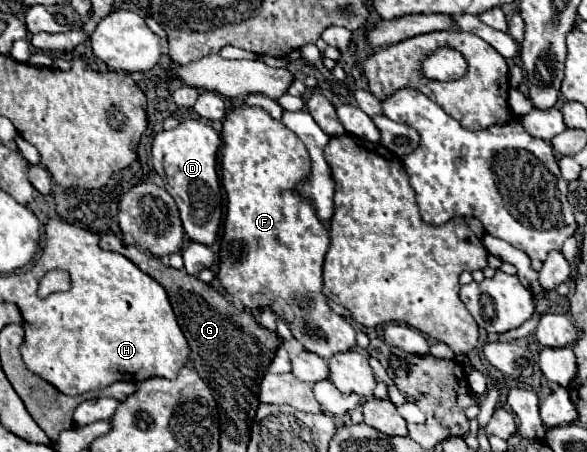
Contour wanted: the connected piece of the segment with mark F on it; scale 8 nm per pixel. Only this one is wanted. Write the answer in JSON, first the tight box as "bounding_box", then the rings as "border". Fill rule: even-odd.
{"bounding_box":[219,108,375,396],"border":[[[235,108],[223,122],[223,158],[221,158],[223,188],[227,192],[227,218],[225,234],[219,250],[219,278],[231,300],[239,300],[243,308],[253,310],[271,306],[275,314],[283,316],[293,336],[321,358],[329,358],[329,380],[345,394],[357,392],[359,396],[373,396],[375,378],[367,362],[367,356],[349,350],[355,346],[355,328],[343,316],[335,314],[323,296],[322,268],[325,252],[329,248],[329,234],[315,216],[313,208],[299,198],[295,184],[309,174],[309,154],[301,140],[285,128],[279,120],[273,120],[261,108]]]}

